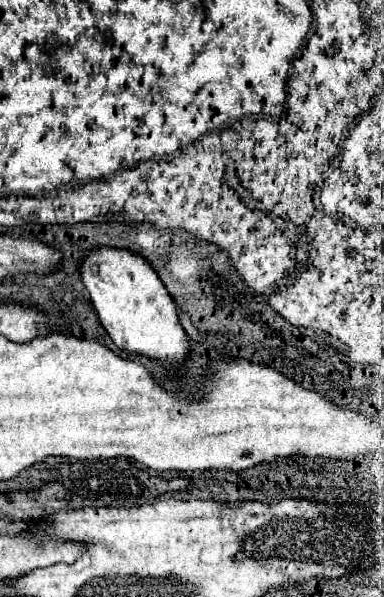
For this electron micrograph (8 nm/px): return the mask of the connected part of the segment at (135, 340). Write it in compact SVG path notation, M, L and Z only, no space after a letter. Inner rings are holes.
M103 245L91 249L81 259L79 273L103 329L119 349L159 359L169 367L185 361L189 353L189 339L179 325L171 295L145 257L133 251Z

